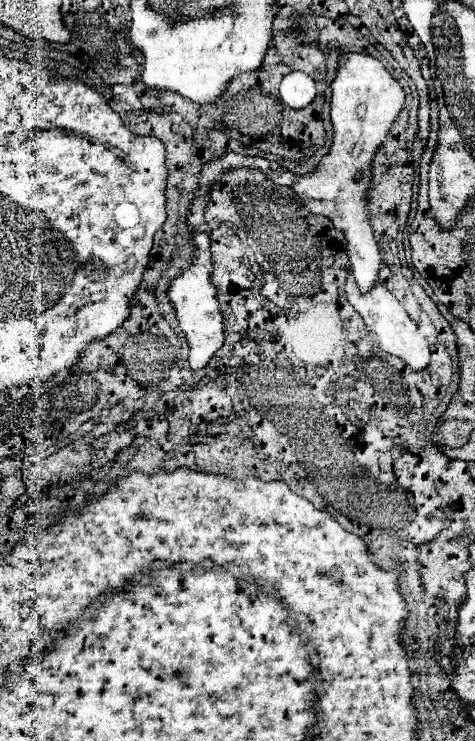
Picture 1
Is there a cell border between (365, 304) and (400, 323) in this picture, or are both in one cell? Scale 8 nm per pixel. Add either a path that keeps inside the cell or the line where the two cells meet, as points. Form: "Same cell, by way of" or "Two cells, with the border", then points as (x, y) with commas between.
Same cell, by way of (383, 310)

